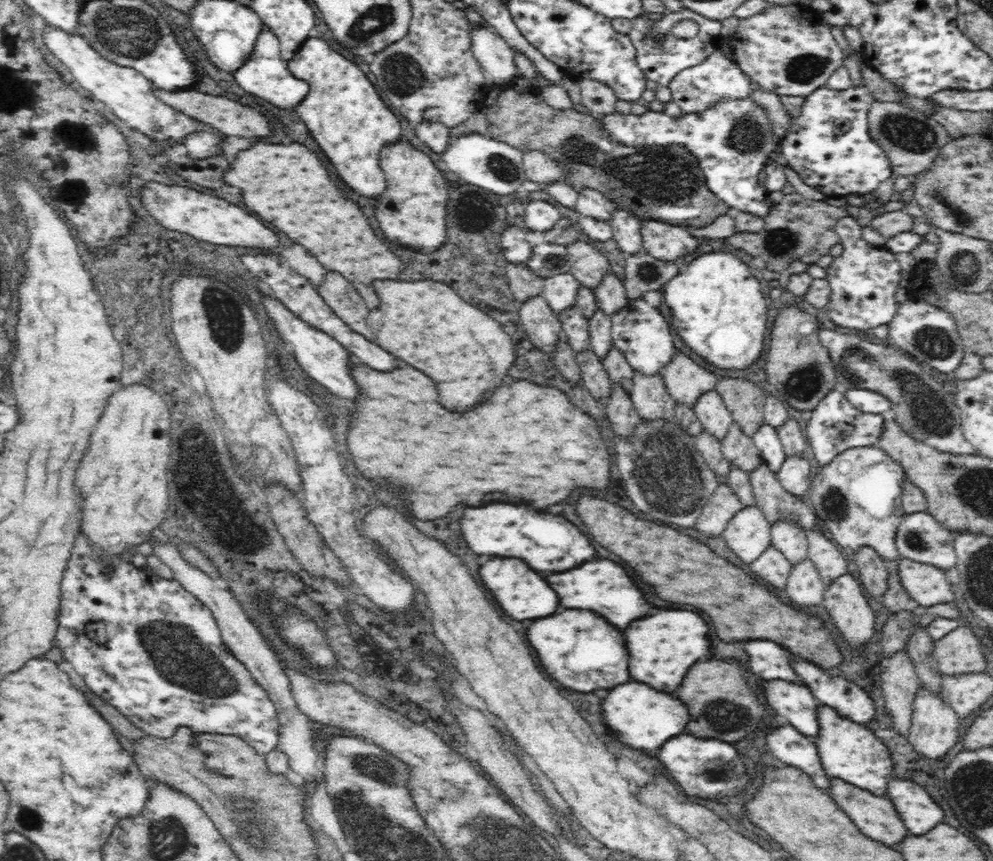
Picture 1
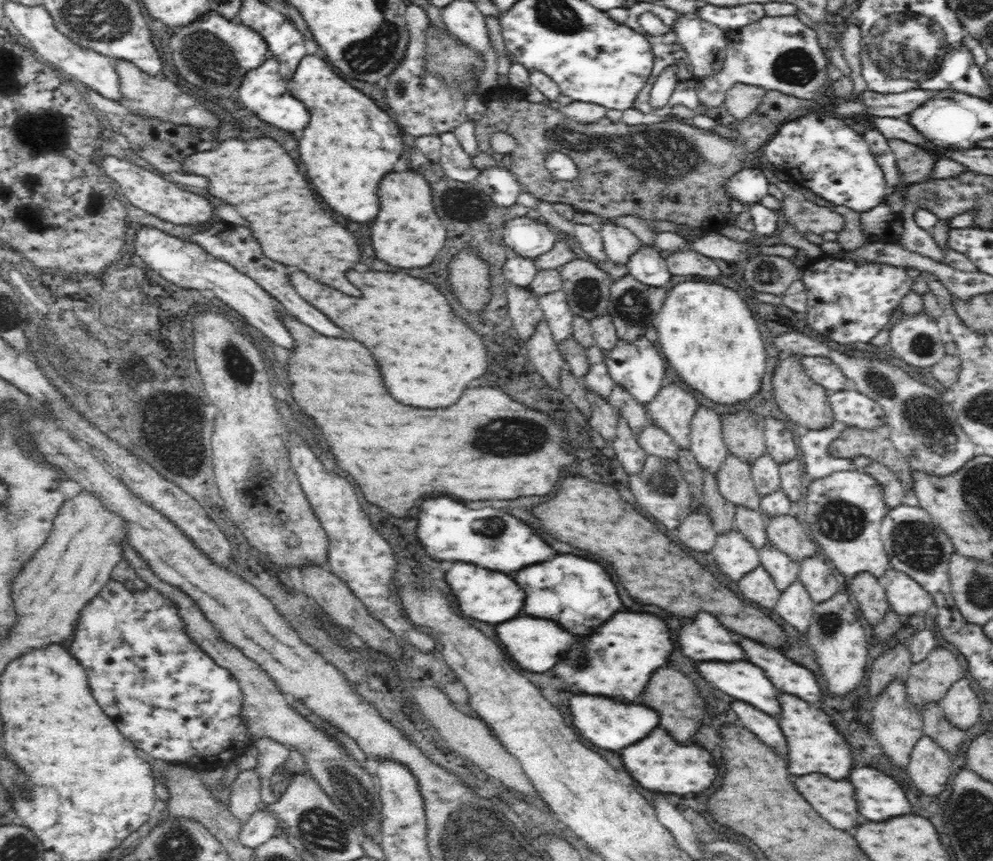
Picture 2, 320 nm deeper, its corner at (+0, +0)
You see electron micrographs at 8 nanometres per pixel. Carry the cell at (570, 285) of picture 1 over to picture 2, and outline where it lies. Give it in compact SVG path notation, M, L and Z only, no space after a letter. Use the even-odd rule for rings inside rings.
M562 290L550 292L539 297L539 305L543 312L543 318L550 327L551 335L556 344L566 341L572 337L573 314L566 298L566 293Z

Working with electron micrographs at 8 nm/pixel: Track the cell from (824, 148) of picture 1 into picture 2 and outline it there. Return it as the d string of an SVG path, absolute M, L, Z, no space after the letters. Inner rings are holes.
M826 87L816 97L814 107L779 125L777 132L765 143L764 158L784 172L790 181L802 188L809 188L818 197L833 205L846 206L855 212L865 213L866 210L880 206L892 194L893 189L886 184L881 166L878 166L863 135L846 125L844 118L829 112L831 107L828 107L828 101L834 98Z

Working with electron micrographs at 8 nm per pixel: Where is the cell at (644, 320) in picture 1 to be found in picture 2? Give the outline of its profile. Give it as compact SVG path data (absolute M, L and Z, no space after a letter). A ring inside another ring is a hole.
M645 336L632 343L618 340L616 346L606 353L605 363L615 384L626 389L641 404L647 405L662 388L666 374L666 362L659 354L655 345L652 345Z

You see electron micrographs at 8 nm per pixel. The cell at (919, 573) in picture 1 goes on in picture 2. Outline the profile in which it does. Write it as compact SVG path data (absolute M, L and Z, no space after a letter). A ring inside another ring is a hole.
M887 570L879 582L885 588L889 606L904 620L906 615L926 611L934 603L931 594L921 584L900 570Z

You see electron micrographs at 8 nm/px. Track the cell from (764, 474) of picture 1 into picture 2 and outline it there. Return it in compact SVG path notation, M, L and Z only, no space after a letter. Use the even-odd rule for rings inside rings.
M796 513L782 514L782 516L774 516L774 518L767 519L766 534L769 542L799 563L802 562L804 558L818 556L817 544L809 539L810 535L804 530L805 529L798 522Z

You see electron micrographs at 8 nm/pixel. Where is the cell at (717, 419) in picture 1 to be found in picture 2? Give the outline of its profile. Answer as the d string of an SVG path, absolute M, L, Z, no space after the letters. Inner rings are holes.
M699 406L691 424L691 444L689 449L695 461L704 471L716 474L729 454L723 439L720 416L703 406Z

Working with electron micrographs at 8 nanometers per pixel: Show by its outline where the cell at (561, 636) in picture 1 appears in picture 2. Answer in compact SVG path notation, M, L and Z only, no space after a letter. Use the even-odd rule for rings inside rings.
M522 616L522 618L514 618L510 622L498 624L494 632L496 632L496 638L500 640L502 648L510 656L510 660L516 662L520 668L532 670L532 672L550 670L558 662L558 656L564 650L568 650L570 644L574 644L574 640L580 640L578 636L562 630L556 622L542 620L542 618L530 618L530 616Z

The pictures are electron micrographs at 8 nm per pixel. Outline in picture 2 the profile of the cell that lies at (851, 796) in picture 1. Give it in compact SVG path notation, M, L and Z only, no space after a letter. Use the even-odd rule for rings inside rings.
M806 774L794 776L794 786L834 828L848 830L866 822L856 810L854 786L850 782L832 780L822 774Z

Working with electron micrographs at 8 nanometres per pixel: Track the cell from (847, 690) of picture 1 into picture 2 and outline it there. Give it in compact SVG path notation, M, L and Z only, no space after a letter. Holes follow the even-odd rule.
M730 632L730 636L738 638L736 642L744 650L746 658L754 666L764 670L766 679L776 689L801 698L814 706L820 705L822 691L812 671L785 657L779 648L762 646L752 639L740 638L740 634L734 632Z

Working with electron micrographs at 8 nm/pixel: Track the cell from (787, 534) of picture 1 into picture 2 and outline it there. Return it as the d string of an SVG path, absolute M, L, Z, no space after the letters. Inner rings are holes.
M771 542L762 546L758 551L760 565L773 578L777 589L782 592L796 582L800 572L800 563L784 554L776 548Z

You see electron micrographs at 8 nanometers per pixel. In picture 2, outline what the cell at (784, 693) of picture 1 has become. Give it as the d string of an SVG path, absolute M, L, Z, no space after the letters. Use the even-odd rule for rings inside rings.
M696 662L700 677L708 680L712 686L722 690L728 696L753 705L766 714L774 717L780 714L781 708L777 696L782 693L776 689L764 672L751 662Z

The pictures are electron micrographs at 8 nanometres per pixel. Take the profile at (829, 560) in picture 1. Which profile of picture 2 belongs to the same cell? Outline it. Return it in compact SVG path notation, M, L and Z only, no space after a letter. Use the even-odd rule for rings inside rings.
M817 556L804 558L800 562L799 580L809 592L811 599L816 602L824 602L838 593L844 583L836 580L832 575L830 566Z

